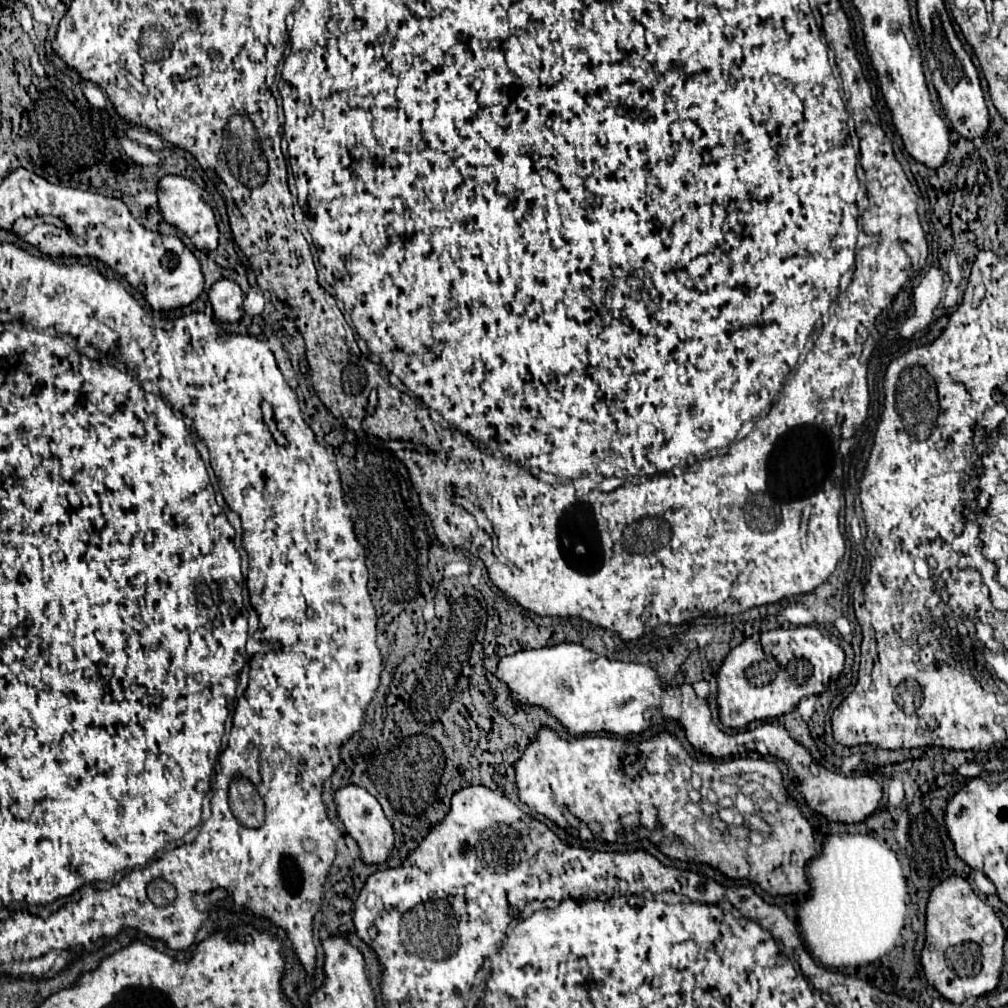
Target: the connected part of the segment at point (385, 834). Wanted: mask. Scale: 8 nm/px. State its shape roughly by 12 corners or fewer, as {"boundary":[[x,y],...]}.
{"boundary":[[359,785],[333,795],[365,863],[385,863],[393,827]]}

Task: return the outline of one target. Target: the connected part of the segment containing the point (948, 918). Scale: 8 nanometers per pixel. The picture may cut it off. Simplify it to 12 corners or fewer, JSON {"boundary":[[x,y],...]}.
{"boundary":[[963,877],[931,889],[921,967],[949,1001],[993,991],[1005,929]]}

